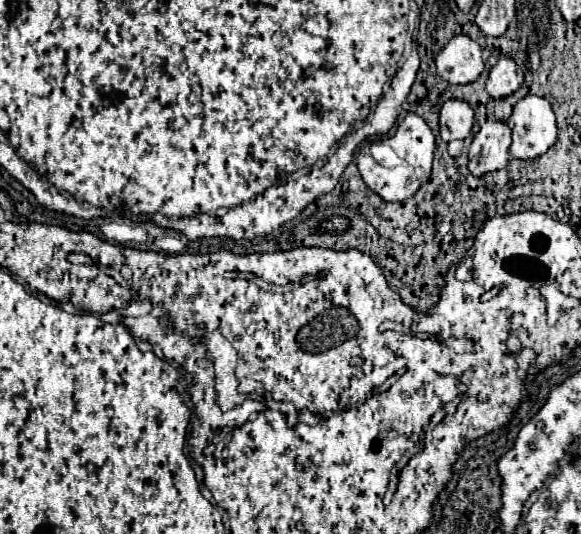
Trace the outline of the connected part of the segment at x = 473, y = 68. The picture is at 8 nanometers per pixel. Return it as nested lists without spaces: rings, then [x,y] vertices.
[[[455,35],[435,59],[437,73],[455,85],[475,81],[483,71],[481,47],[467,35]]]

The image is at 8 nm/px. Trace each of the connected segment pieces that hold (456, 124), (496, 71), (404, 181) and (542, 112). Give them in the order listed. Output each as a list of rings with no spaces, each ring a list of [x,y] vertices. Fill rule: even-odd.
[[[449,99],[441,105],[441,139],[445,143],[453,139],[465,139],[473,127],[473,107],[461,99]]]
[[[501,55],[497,63],[491,67],[489,79],[487,79],[487,91],[491,97],[507,97],[513,91],[519,89],[523,83],[523,71],[517,67],[517,63],[511,57]]]
[[[407,113],[407,117],[399,123],[397,131],[393,137],[387,139],[389,145],[397,151],[397,155],[405,161],[393,169],[387,169],[383,165],[377,165],[375,161],[369,161],[369,145],[365,145],[359,155],[357,155],[357,165],[361,171],[363,181],[367,183],[369,189],[373,189],[381,199],[385,201],[405,201],[411,195],[417,193],[417,189],[429,181],[431,175],[431,163],[433,163],[433,153],[435,153],[435,135],[429,129],[429,125],[415,113]]]
[[[527,95],[513,107],[507,125],[513,131],[511,153],[519,159],[543,155],[557,139],[555,113],[551,103],[539,95]]]

